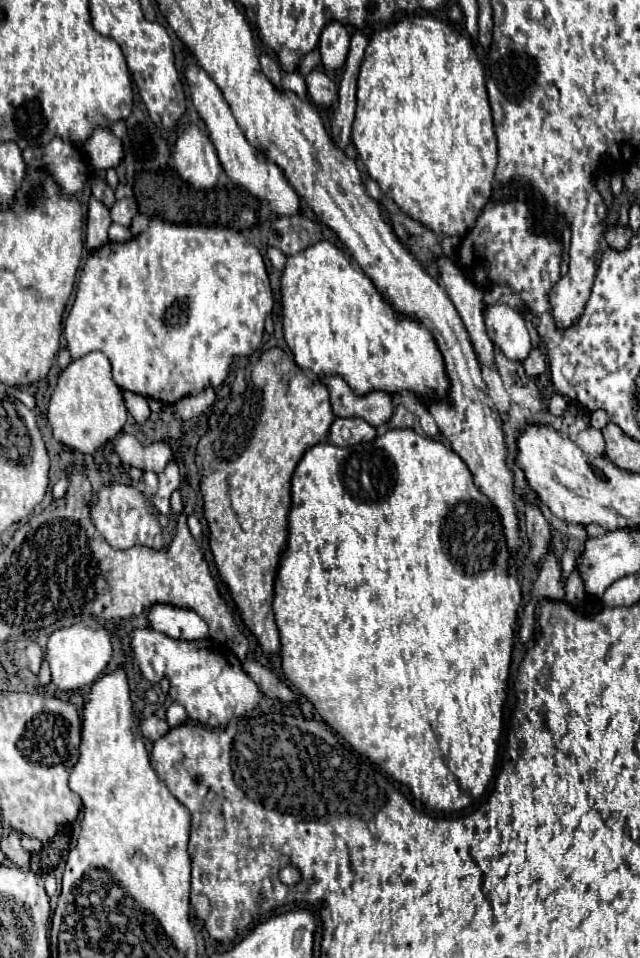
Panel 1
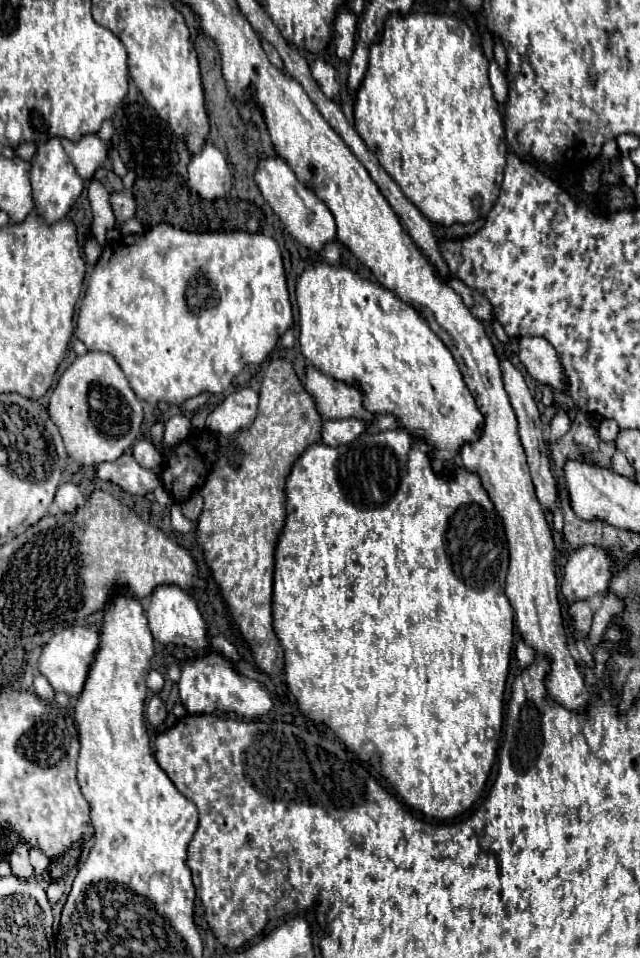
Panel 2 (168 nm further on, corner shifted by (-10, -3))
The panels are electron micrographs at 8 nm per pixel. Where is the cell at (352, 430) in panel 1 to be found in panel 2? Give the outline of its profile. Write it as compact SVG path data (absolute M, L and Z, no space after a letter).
M358 418L346 420L324 420L322 422L322 444L342 446L356 440L366 430L364 422Z

